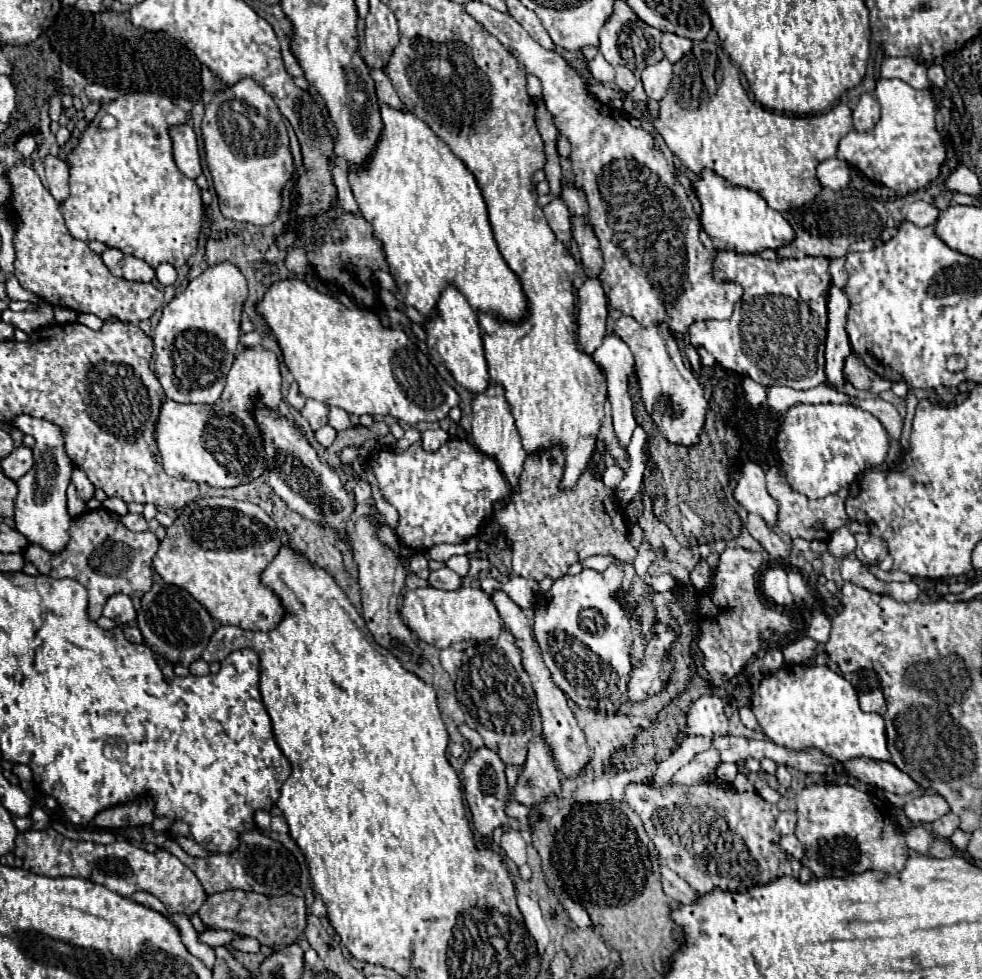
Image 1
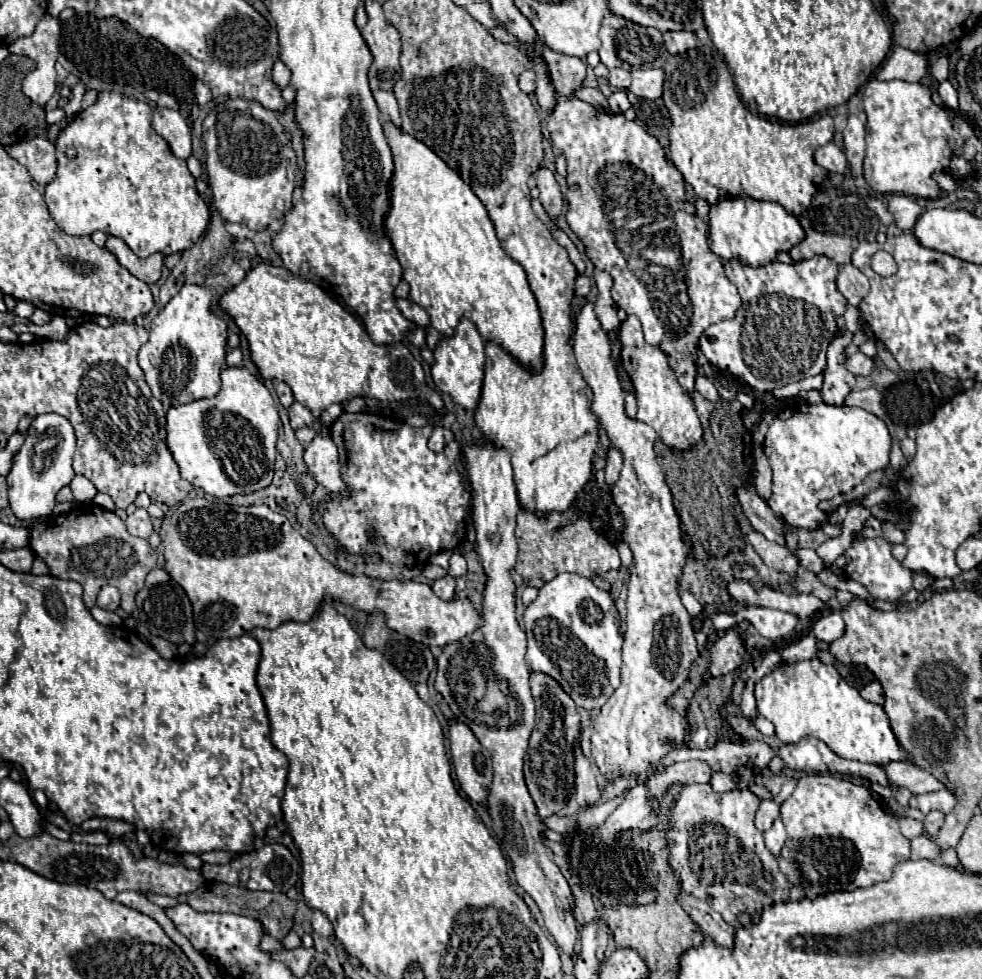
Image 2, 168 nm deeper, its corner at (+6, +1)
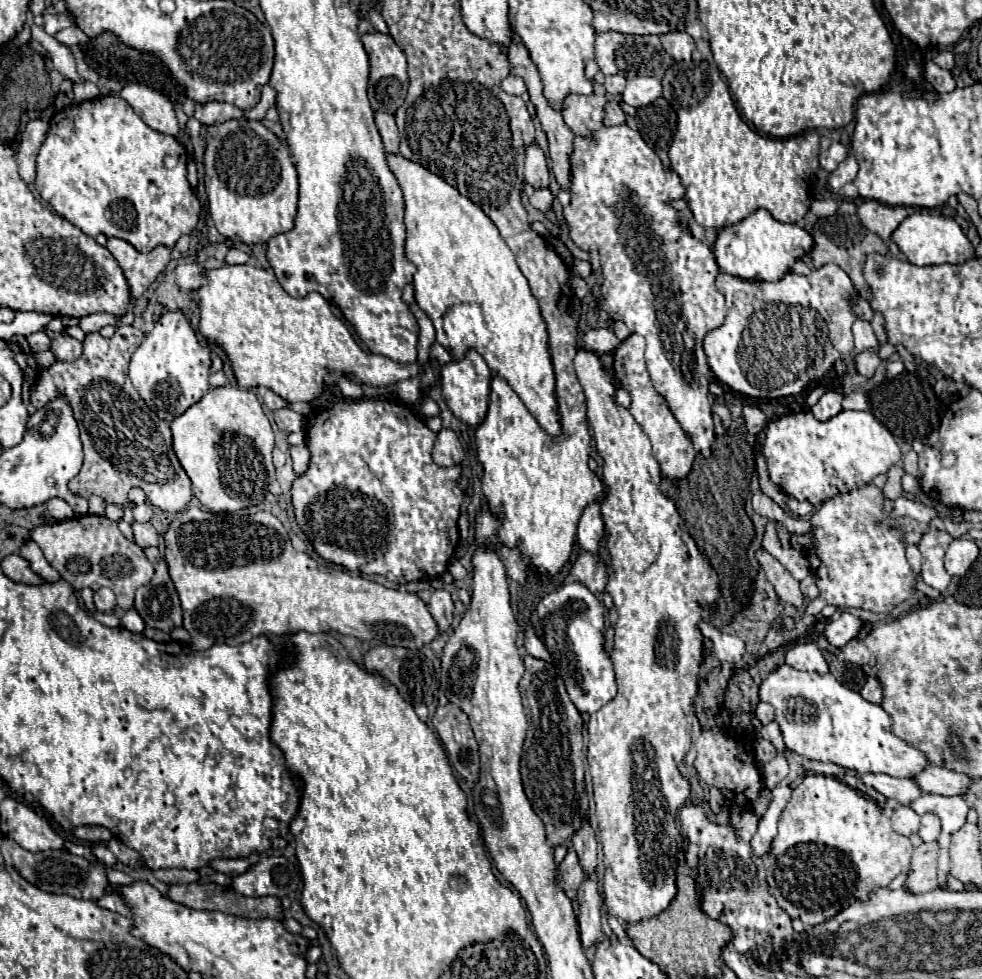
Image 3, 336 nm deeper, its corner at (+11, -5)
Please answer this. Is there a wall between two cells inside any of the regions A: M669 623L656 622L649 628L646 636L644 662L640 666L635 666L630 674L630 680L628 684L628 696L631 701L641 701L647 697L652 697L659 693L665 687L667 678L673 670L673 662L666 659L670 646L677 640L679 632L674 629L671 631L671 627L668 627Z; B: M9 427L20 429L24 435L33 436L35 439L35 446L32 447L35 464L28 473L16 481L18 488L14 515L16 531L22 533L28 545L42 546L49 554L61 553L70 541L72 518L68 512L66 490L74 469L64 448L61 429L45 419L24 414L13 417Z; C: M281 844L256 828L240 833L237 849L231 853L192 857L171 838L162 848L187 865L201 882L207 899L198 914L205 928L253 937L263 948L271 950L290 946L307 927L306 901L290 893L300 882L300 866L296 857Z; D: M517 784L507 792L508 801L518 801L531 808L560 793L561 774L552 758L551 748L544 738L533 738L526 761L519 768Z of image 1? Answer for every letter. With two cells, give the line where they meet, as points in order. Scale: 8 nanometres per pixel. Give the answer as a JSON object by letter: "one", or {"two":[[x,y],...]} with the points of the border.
{"A":"one","B":"one","C":{"two":[[289,892],[268,896],[252,890],[226,889],[207,896]]},"D":"one"}

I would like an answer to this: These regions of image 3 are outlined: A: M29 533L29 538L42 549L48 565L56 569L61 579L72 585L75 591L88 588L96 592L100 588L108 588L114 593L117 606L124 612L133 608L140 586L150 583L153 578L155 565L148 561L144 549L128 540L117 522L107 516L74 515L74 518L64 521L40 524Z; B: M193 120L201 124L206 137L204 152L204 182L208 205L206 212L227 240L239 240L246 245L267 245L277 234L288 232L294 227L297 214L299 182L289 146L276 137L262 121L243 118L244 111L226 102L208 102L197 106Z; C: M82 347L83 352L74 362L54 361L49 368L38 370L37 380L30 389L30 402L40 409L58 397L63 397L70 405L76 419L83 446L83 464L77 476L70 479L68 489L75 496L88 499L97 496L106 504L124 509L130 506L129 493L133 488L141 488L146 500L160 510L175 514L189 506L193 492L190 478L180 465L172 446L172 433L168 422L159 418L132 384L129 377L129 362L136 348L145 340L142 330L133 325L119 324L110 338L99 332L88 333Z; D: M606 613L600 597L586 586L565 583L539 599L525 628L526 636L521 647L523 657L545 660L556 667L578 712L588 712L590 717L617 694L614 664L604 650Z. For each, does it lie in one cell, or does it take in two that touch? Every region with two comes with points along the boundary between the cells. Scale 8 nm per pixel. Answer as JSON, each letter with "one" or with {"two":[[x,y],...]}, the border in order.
{"A":"one","B":{"two":[[242,117],[210,123],[204,128]]},"C":"one","D":"one"}

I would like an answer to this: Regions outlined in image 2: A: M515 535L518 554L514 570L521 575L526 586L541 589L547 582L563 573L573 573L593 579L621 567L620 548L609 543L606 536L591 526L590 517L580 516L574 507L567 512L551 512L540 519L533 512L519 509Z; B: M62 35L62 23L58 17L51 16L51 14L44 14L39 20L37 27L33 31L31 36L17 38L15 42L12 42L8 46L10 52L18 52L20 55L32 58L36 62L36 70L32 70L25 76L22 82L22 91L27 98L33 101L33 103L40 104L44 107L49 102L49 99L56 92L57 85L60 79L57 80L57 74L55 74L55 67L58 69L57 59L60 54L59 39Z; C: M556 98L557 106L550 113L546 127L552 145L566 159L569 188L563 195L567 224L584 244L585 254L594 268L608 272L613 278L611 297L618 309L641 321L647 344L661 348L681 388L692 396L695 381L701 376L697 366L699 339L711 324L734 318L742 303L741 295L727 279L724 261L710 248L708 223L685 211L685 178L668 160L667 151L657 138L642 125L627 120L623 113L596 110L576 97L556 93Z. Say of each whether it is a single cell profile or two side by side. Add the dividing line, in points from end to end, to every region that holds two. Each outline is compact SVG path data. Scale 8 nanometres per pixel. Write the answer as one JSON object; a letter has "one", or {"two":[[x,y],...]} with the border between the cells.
{"A":"one","B":"one","C":"one"}

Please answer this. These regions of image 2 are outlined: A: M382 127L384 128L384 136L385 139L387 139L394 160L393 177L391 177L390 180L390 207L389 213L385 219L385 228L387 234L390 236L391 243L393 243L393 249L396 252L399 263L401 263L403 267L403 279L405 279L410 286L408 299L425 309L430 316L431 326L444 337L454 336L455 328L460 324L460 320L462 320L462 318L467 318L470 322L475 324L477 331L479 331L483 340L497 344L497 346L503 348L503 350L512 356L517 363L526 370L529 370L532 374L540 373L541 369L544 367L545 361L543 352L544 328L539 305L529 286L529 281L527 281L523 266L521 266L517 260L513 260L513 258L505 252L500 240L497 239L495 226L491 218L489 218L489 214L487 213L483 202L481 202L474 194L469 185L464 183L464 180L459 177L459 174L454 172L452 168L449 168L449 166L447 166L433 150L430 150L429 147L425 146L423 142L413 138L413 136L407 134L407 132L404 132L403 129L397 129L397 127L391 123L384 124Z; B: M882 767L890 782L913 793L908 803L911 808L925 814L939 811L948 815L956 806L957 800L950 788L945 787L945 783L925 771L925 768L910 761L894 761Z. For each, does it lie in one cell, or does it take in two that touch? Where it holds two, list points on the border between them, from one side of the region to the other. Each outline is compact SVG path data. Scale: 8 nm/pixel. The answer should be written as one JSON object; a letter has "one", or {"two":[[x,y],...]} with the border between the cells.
{"A":"one","B":{"two":[[944,787],[928,791],[913,795]]}}

